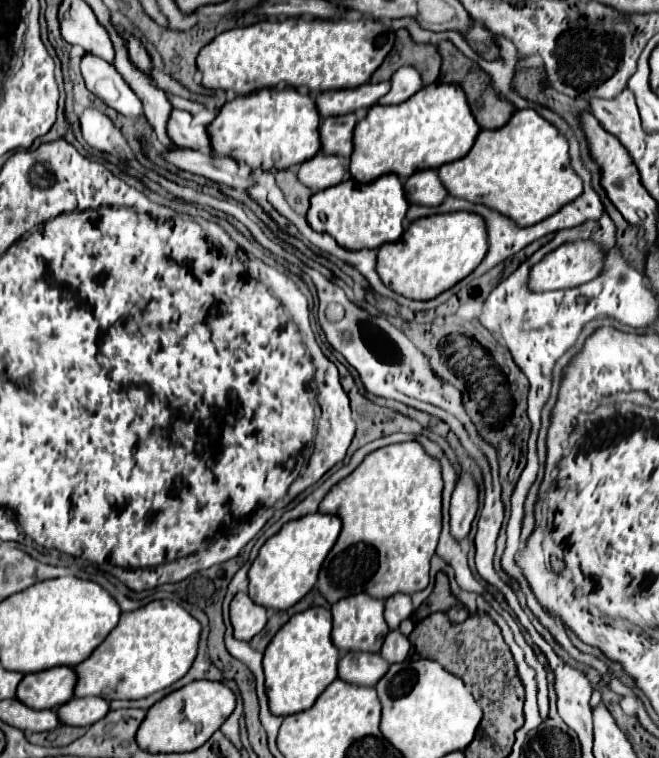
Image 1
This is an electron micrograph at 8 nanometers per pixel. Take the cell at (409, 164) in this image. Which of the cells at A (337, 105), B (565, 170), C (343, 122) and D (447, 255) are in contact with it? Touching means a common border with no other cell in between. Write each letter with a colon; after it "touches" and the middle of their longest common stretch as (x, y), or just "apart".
A: touches (371, 105)
B: touches (465, 155)
C: touches (352, 138)
D: apart

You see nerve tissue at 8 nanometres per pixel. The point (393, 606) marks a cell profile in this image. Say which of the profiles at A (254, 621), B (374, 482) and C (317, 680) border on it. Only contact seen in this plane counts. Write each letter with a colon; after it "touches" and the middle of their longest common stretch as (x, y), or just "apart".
A: apart
B: touches (397, 593)
C: apart

